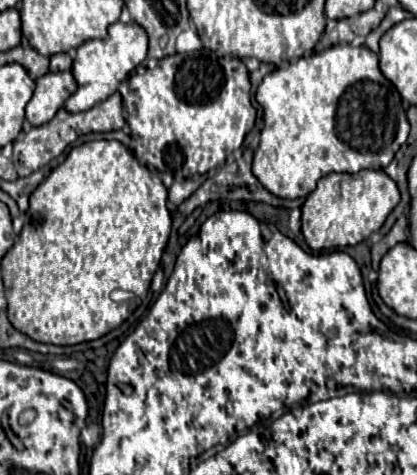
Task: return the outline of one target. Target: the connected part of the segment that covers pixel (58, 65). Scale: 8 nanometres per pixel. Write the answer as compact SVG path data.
M59 53L51 57L51 71L69 71L73 67L71 53Z

